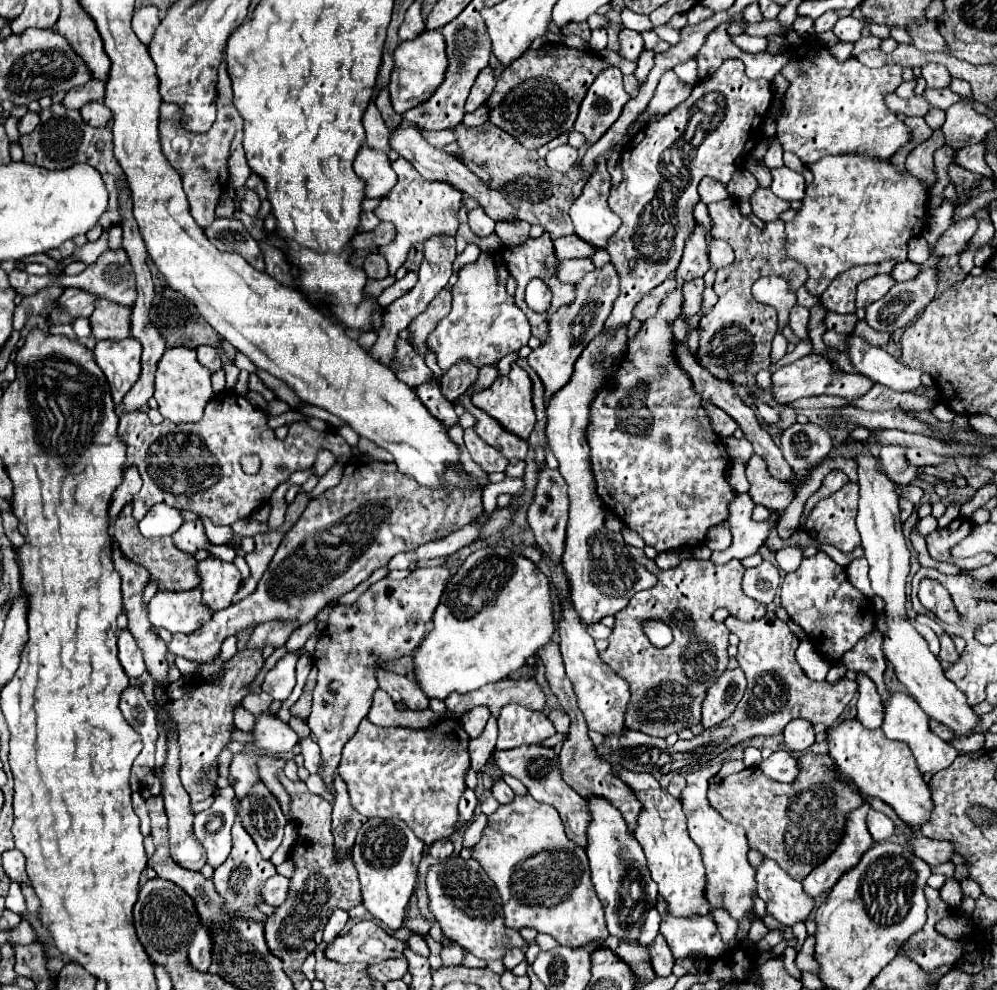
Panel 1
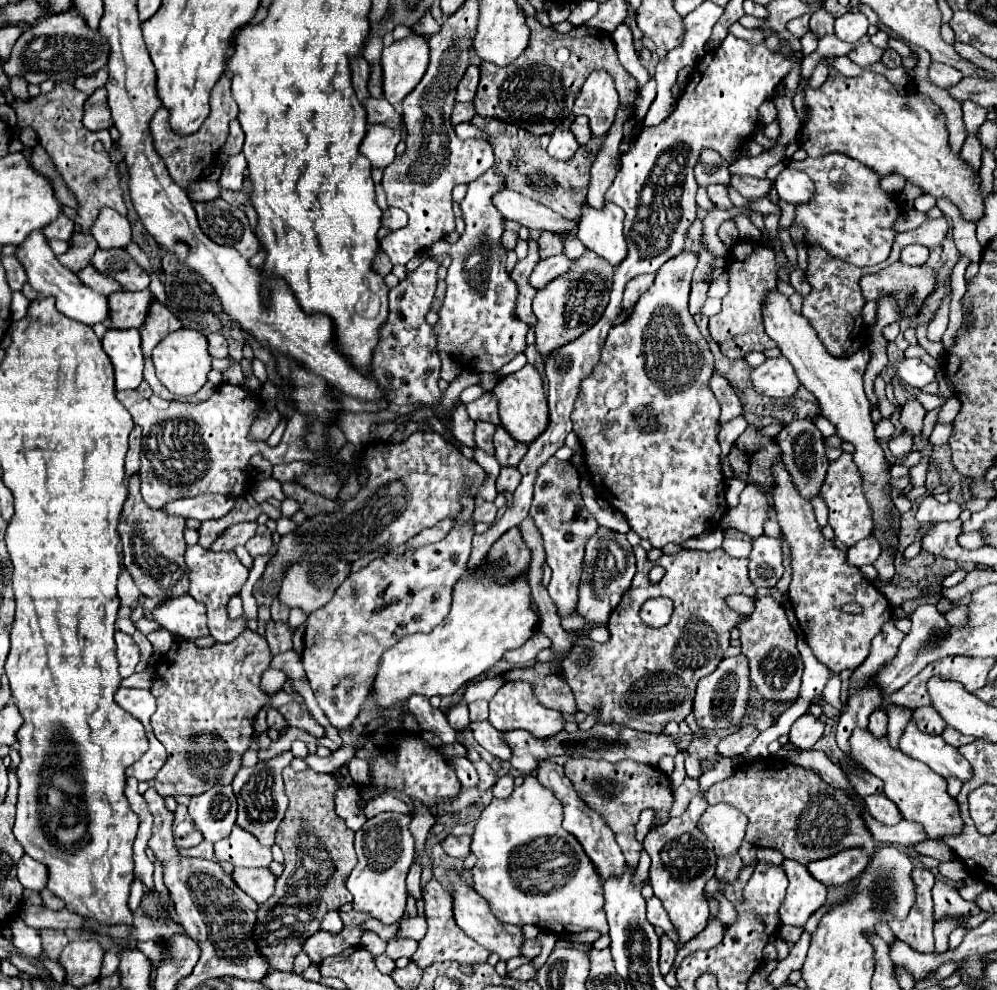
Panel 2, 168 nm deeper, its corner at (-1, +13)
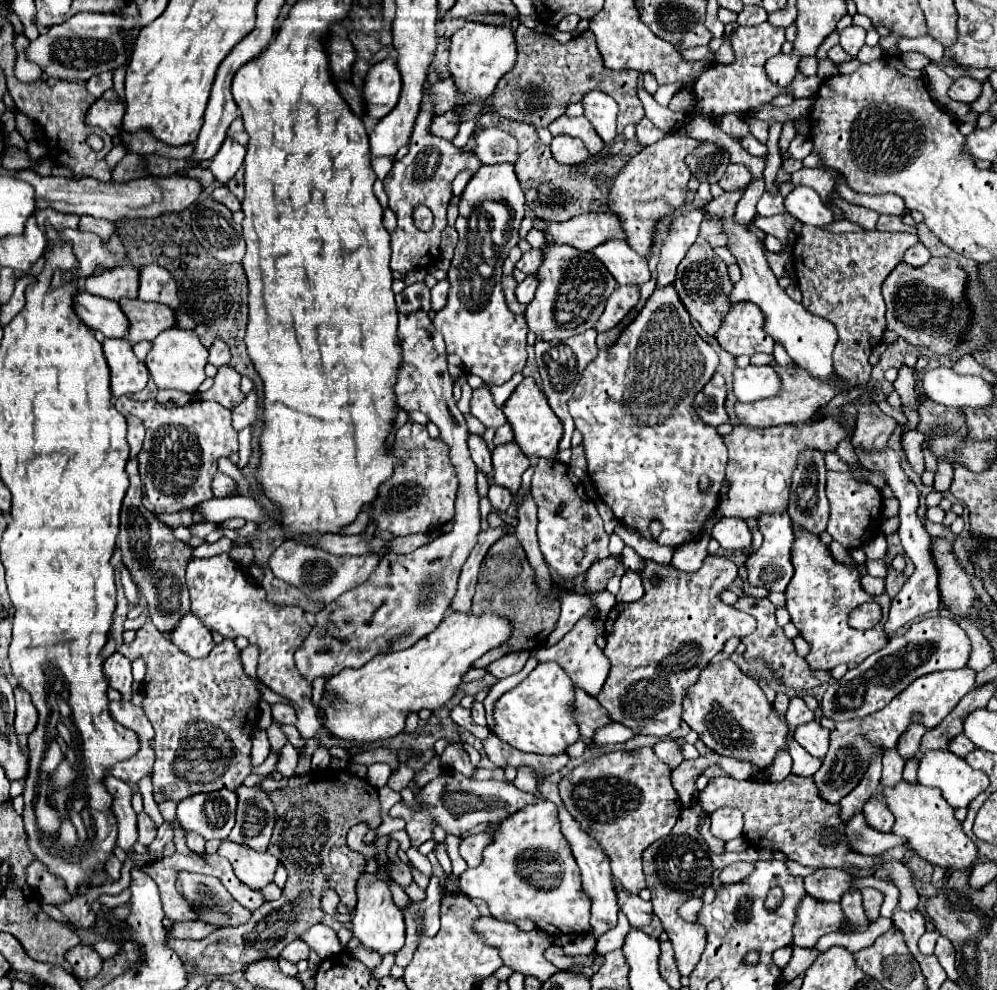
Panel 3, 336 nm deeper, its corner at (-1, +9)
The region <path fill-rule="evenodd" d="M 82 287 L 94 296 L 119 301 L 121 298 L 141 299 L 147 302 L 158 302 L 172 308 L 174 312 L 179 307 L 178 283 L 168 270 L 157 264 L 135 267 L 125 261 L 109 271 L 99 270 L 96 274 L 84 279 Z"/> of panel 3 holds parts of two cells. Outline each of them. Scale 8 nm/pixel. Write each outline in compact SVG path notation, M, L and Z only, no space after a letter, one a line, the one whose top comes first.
M125 261L109 271L99 270L84 279L82 287L94 296L119 301L121 298L138 299L138 267Z
M157 264L143 265L138 267L138 271L138 299L167 305L175 312L180 303L178 283L169 274L169 271Z

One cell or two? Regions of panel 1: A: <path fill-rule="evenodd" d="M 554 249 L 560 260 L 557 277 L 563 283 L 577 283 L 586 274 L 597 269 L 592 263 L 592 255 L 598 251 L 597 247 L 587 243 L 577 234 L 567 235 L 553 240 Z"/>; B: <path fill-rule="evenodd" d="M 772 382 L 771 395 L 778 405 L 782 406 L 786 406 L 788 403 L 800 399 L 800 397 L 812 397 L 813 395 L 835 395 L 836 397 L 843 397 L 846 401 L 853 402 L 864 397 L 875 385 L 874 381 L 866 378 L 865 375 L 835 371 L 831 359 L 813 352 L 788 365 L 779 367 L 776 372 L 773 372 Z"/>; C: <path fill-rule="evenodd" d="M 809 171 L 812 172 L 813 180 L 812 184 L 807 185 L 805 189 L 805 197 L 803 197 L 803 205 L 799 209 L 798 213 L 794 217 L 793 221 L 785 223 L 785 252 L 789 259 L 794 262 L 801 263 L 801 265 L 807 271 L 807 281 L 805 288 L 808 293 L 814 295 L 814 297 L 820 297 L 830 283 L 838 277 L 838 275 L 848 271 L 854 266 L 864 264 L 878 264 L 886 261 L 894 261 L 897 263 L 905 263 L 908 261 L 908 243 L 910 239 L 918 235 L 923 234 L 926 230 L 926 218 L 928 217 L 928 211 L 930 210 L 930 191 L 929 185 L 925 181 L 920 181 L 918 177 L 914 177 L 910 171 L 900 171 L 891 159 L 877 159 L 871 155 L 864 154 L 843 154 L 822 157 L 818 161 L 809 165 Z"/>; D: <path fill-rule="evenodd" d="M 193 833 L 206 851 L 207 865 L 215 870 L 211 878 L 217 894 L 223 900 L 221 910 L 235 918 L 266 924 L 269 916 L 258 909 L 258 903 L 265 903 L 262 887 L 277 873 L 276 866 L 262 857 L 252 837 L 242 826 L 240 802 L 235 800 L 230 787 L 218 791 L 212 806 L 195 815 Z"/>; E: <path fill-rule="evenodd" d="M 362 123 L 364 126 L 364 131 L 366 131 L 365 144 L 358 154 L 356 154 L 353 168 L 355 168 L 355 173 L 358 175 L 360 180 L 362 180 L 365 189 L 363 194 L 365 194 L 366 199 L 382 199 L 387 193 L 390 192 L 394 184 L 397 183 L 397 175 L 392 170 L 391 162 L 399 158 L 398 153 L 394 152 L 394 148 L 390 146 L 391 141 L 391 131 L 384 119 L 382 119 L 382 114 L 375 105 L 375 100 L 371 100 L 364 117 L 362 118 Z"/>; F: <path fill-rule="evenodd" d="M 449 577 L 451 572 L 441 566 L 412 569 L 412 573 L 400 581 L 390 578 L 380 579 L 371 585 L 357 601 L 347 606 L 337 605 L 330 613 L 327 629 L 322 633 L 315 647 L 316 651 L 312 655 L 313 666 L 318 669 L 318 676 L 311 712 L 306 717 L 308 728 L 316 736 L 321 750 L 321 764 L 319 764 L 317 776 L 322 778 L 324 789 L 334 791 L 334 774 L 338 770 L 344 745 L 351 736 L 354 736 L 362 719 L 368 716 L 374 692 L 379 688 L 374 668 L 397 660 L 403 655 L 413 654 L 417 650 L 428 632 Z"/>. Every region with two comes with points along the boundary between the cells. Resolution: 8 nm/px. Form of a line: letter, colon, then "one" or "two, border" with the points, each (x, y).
A: two, border (590, 257), (565, 258), (561, 262)
B: one
C: one
D: two, border (235, 800), (231, 804), (234, 810), (234, 820), (230, 828), (231, 849), (215, 870)
E: two, border (364, 144), (370, 149), (384, 151), (391, 161)
F: one

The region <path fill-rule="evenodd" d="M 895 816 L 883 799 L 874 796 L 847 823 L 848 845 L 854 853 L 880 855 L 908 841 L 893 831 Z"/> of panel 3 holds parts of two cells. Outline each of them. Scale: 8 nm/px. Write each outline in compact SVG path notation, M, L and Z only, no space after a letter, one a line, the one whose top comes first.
M874 796L864 805L862 809L867 819L868 827L879 832L892 832L895 825L895 816L889 810L883 799Z
M856 811L847 823L848 845L854 853L863 855L880 855L908 841L897 836L894 832L879 832L868 827L863 811Z

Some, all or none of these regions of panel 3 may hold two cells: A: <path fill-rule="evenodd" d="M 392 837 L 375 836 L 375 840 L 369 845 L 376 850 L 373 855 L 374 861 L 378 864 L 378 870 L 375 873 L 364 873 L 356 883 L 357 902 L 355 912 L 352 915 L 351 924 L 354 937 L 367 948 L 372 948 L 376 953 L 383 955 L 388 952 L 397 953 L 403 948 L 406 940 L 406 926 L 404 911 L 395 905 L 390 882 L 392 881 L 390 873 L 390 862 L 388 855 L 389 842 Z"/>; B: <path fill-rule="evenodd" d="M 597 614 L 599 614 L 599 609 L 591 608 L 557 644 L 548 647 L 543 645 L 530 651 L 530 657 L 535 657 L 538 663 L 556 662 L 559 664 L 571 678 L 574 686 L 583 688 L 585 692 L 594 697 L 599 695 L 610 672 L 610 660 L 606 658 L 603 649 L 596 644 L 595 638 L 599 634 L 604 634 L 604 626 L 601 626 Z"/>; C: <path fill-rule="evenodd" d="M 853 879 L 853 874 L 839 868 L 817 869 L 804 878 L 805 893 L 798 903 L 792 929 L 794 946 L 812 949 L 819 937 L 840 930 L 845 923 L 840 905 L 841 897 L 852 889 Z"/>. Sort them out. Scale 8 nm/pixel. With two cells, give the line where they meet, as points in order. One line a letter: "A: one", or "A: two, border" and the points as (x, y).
A: one
B: one
C: two, border (805, 893), (817, 900), (839, 902)

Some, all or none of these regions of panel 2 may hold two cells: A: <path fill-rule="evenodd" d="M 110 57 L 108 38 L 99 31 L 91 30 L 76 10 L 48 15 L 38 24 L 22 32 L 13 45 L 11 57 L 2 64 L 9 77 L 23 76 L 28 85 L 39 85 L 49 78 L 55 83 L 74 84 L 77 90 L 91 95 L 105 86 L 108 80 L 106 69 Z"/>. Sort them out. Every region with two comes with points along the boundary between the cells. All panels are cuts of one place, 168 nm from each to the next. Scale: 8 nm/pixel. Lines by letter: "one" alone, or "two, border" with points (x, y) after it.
A: two, border (105, 68), (98, 69), (86, 76), (79, 76), (74, 83)

